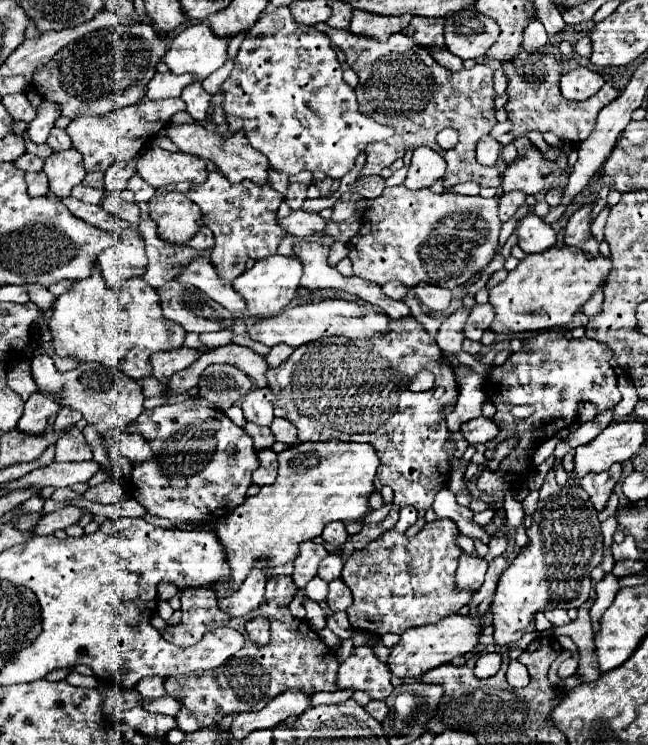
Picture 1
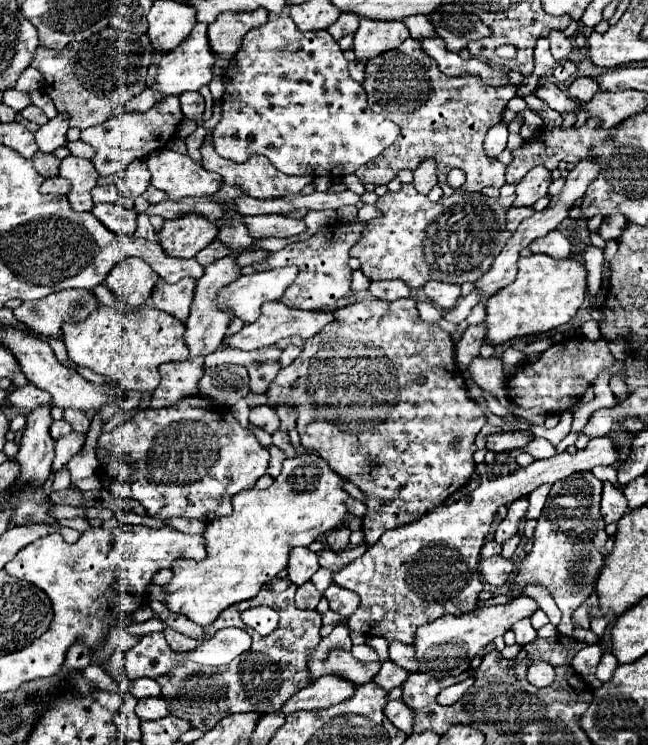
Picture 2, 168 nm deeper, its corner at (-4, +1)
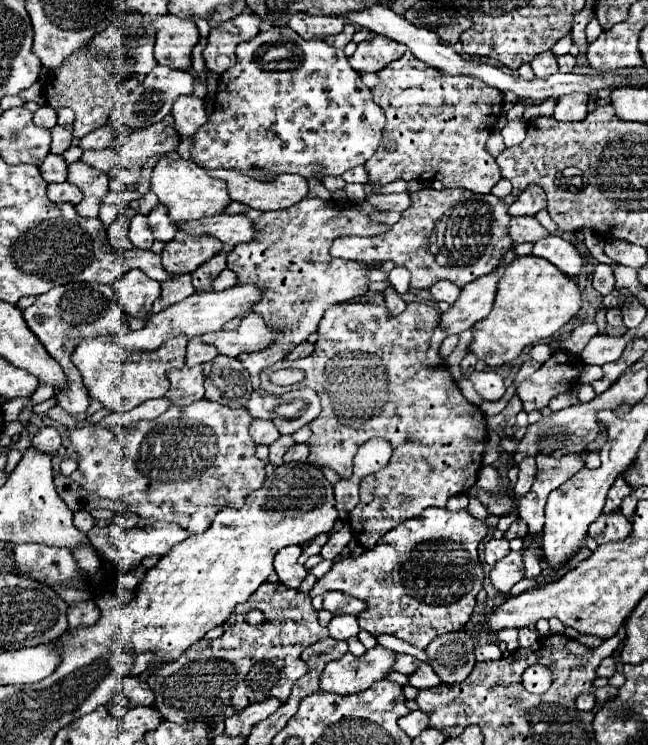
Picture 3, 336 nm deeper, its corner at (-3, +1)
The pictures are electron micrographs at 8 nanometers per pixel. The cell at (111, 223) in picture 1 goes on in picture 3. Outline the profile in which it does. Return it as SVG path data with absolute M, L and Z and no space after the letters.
M118 216L110 228L110 244L116 248L116 252L124 252L124 250L130 250L134 248L132 242L128 240L128 224L130 224L130 218L124 218L124 216Z

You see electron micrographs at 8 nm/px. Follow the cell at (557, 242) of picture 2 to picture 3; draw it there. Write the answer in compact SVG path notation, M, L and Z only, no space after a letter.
M548 236L540 242L536 242L532 254L552 262L558 270L562 270L570 278L580 276L582 266L584 266L584 260L578 254L578 250L570 242L562 240L560 236Z

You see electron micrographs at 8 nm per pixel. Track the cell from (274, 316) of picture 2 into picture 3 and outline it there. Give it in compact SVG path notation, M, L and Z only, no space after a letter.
M254 312L244 316L236 330L230 330L230 332L218 330L210 334L202 334L200 340L216 346L218 352L224 356L236 358L242 352L258 352L268 348L274 340L274 332L264 324L264 318L256 316Z

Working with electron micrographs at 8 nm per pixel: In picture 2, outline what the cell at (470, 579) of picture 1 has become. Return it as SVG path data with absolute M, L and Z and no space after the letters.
M493 556L493 558L481 560L479 570L481 570L485 582L489 582L493 586L503 586L513 572L513 562L505 560L501 556Z

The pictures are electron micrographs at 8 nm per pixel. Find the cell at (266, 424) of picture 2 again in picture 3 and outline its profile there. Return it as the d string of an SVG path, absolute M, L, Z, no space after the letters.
M254 420L252 428L250 428L250 436L254 438L256 444L270 446L272 442L276 442L280 438L280 432L274 428L274 424L270 420Z

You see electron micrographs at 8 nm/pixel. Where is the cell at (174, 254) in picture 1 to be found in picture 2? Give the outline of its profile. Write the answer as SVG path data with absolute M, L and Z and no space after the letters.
M139 214L135 236L141 236L141 238L145 238L145 240L155 240L155 228L151 226L147 214Z

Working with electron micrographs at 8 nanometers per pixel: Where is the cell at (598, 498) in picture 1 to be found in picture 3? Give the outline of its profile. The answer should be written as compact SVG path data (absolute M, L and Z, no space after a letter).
M612 512L612 516L602 514L596 522L590 524L590 530L588 530L588 534L598 544L620 542L620 540L628 538L630 532L632 532L632 524L620 512Z

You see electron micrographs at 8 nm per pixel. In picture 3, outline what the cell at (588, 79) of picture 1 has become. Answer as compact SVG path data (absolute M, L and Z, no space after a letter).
M580 92L562 96L552 114L552 118L560 122L582 122L586 116L588 116L588 96Z

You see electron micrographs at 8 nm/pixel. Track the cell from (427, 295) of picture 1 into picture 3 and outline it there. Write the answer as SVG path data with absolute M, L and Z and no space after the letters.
M436 282L432 288L430 288L430 294L434 296L436 302L448 302L448 304L454 304L460 296L460 288L456 288L456 284L452 282Z

